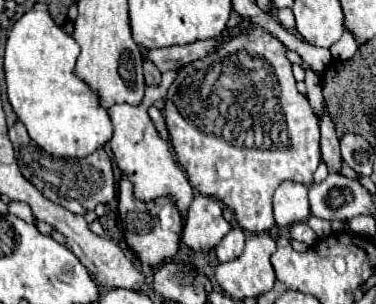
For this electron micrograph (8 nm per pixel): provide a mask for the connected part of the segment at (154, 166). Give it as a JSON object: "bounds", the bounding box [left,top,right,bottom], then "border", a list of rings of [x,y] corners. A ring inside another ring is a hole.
{"bounds":[108,72,194,216],"border":[[[166,72],[168,76],[162,78],[162,82],[158,86],[150,86],[150,94],[144,96],[144,100],[138,106],[132,104],[114,104],[108,114],[110,120],[114,124],[114,136],[110,140],[112,152],[114,152],[114,160],[118,164],[118,168],[128,174],[128,178],[134,184],[134,194],[136,198],[150,202],[156,200],[160,196],[172,196],[176,200],[176,206],[180,210],[182,216],[186,216],[186,210],[194,198],[194,190],[186,178],[186,174],[182,172],[182,168],[176,164],[176,160],[172,158],[170,146],[168,142],[160,136],[160,132],[156,130],[154,122],[148,116],[148,108],[166,96],[166,90],[170,86],[170,78],[176,78],[176,72]]]}

